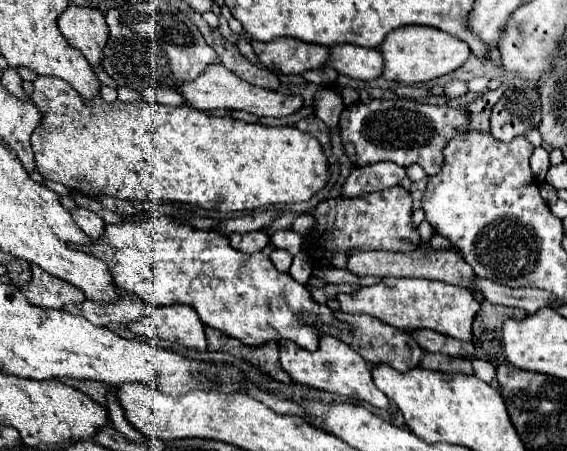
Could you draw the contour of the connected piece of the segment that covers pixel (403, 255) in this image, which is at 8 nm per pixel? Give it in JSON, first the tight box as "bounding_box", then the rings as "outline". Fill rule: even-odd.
{"bounding_box":[347,250,477,292],"outline":[[[415,250],[415,252],[357,252],[353,256],[349,256],[347,262],[349,272],[357,274],[357,276],[397,276],[397,278],[425,278],[425,280],[441,280],[447,284],[457,284],[457,286],[465,286],[471,288],[475,292],[477,286],[473,286],[475,274],[473,268],[459,256],[457,250]]]}

